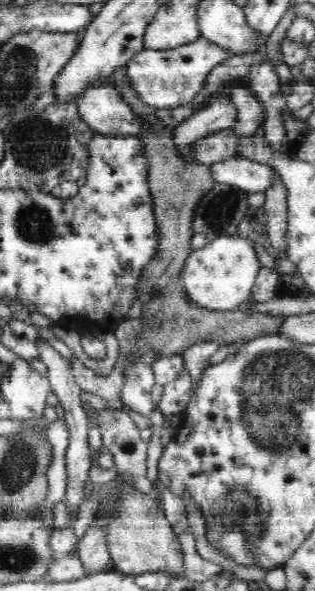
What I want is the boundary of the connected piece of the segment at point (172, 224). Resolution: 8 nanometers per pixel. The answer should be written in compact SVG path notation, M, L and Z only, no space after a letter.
M122 65L118 71L114 71L112 82L131 111L147 123L146 129L138 137L143 141L143 153L147 158L148 188L154 204L159 251L154 253L154 257L142 271L138 287L134 289L134 303L142 307L142 314L138 315L138 319L142 319L142 327L138 327L138 339L130 347L130 355L122 371L123 389L129 367L133 366L145 351L154 351L154 354L158 354L158 359L162 359L169 355L182 355L183 351L190 349L196 342L214 341L230 344L251 340L276 333L286 319L284 315L254 313L242 308L228 311L200 309L187 298L180 275L187 257L193 251L192 219L198 203L216 182L210 166L187 163L178 154L172 131L158 118L157 109L148 106L140 100L138 92L132 91L132 83L126 75L125 67L126 65Z

